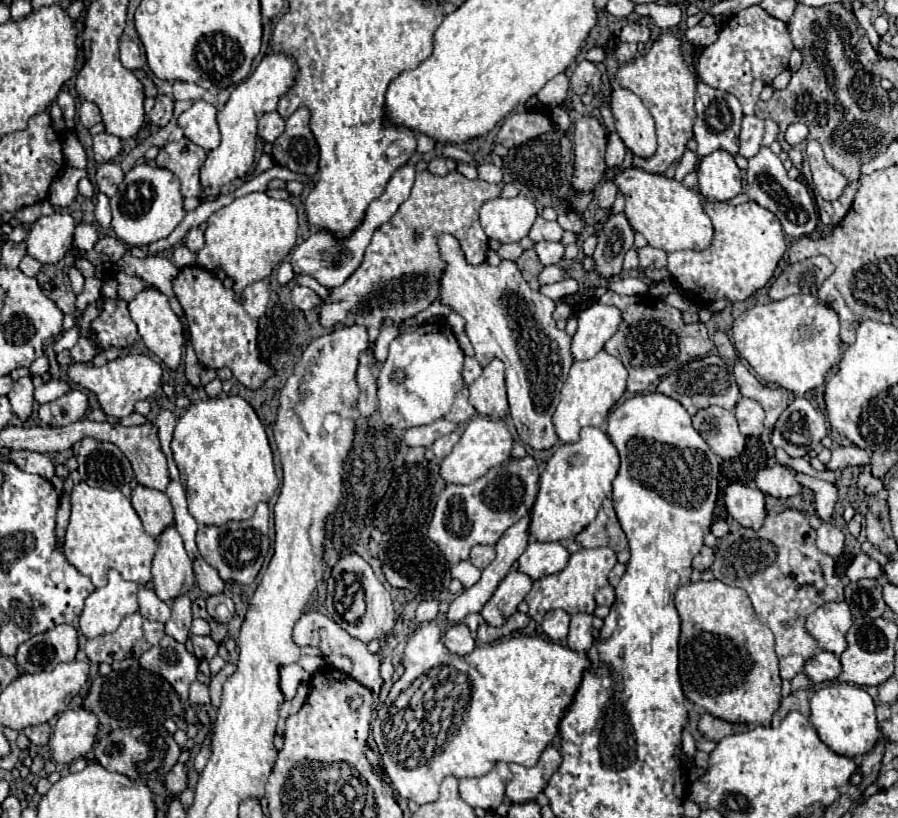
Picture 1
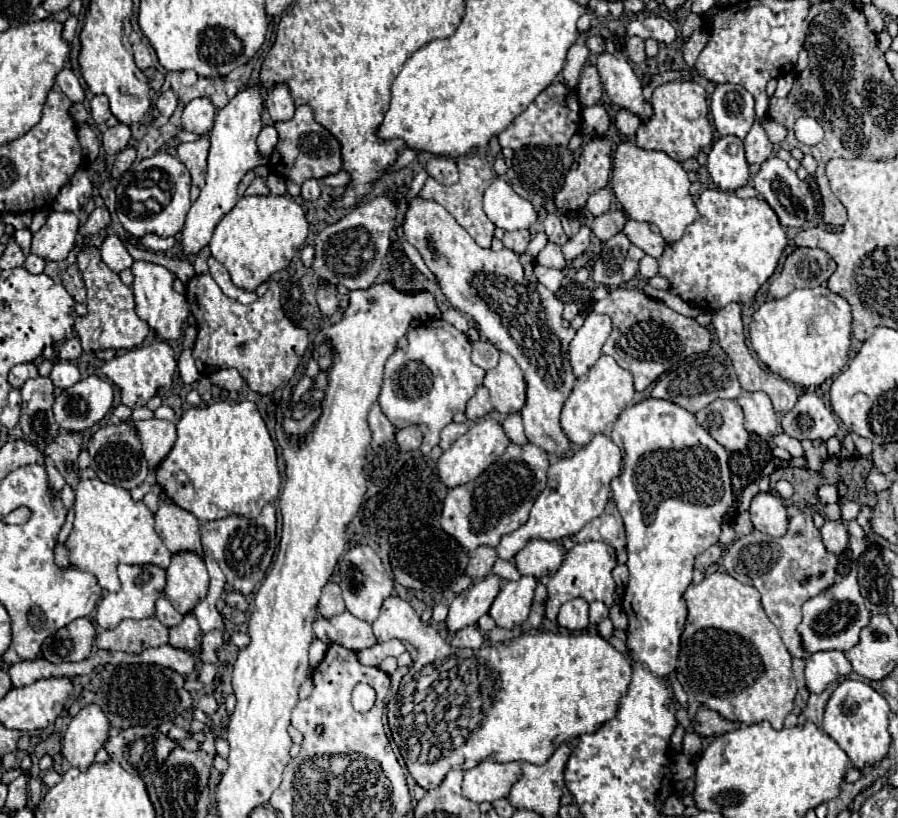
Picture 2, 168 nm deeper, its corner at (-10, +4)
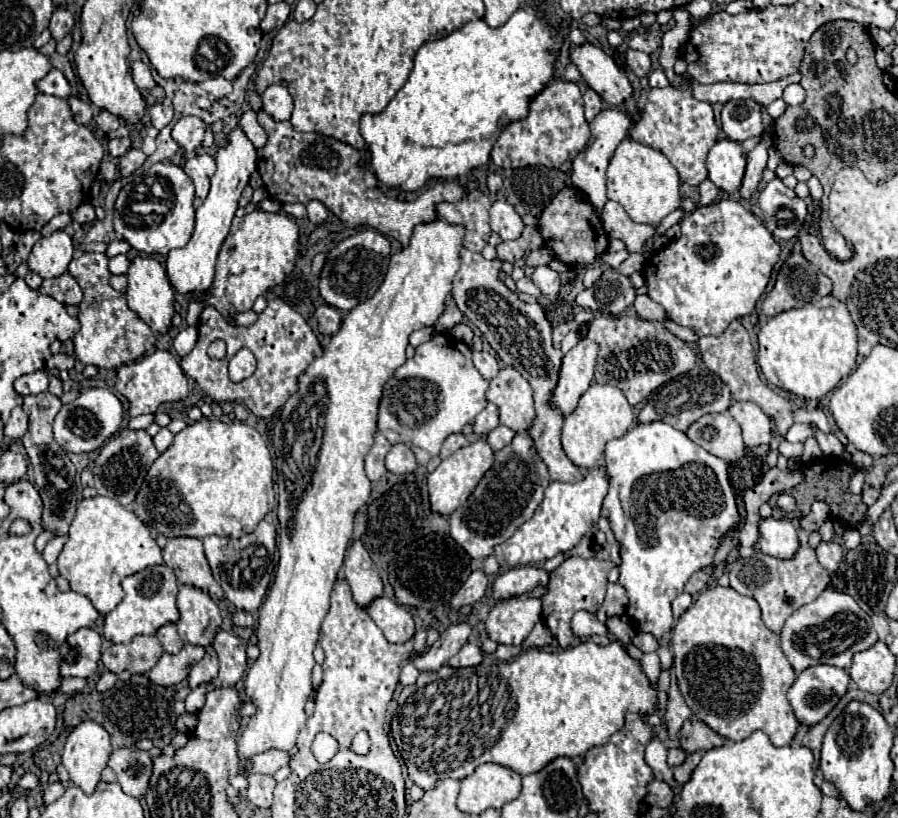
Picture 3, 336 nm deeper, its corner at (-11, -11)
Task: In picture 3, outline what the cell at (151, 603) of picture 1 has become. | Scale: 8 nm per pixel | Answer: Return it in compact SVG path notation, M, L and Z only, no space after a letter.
M174 624L162 626L162 628L156 632L156 638L160 640L162 648L164 648L168 654L176 654L176 652L180 652L180 648L184 646L184 642L180 640L180 636L178 636Z

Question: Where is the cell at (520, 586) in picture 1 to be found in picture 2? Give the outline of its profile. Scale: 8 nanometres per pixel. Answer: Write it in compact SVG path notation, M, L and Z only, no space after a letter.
M521 577L519 581L505 581L489 611L495 623L503 629L513 629L521 625L529 617L535 587L537 587L535 577Z

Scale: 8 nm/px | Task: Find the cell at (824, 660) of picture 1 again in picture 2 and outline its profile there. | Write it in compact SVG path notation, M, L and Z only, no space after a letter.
M819 651L807 657L805 681L811 693L821 693L829 683L847 677L851 673L851 663L843 651Z

